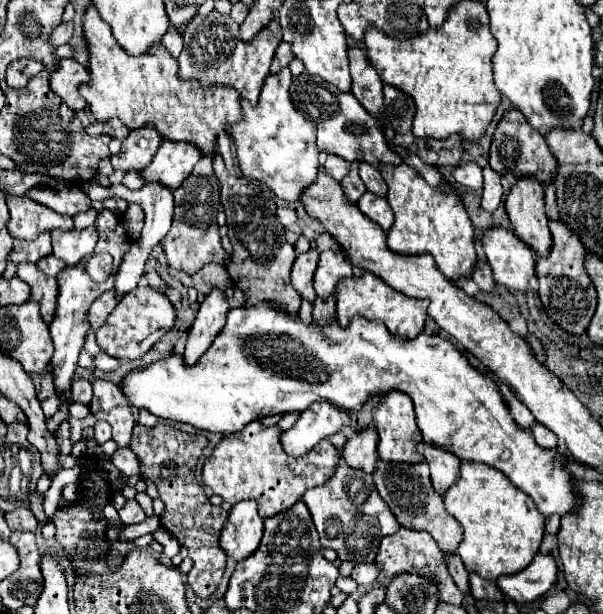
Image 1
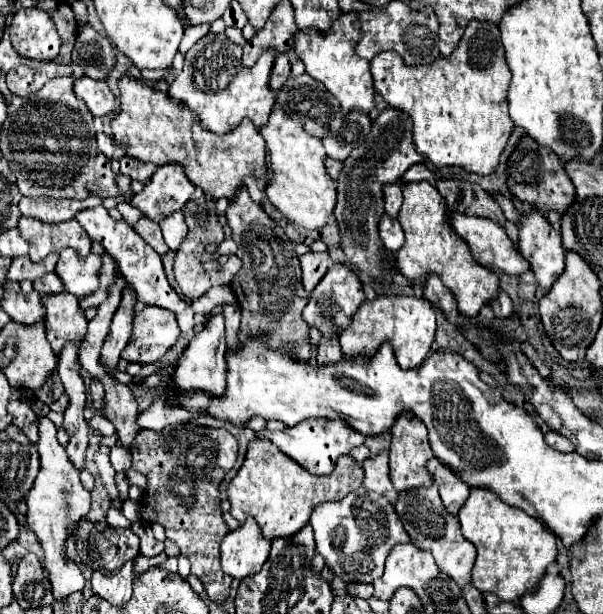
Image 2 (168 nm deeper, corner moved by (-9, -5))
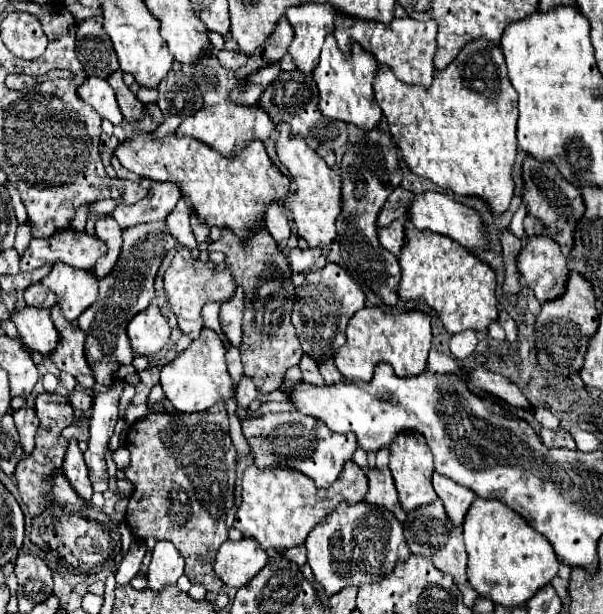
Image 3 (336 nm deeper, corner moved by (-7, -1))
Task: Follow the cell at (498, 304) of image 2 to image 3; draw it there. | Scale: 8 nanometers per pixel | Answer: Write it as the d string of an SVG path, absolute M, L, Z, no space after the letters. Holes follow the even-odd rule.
M500 312L498 314L498 322L500 322L500 326L506 330L506 340L508 342L514 342L516 340L516 322L508 316L508 312Z

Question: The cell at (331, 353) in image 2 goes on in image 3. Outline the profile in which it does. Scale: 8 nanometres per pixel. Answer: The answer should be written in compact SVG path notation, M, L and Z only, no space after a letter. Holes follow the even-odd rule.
M332 358L320 360L320 374L322 374L322 378L324 378L326 384L336 384L336 382L344 380L342 374L336 370L336 364L334 364Z

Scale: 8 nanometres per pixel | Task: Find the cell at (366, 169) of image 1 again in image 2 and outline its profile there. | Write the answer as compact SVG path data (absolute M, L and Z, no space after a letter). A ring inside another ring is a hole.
M390 184L390 186L386 186L386 190L384 190L384 200L386 200L386 214L390 216L390 218L396 218L398 216L398 212L400 212L400 206L402 206L402 188L400 188L400 184Z

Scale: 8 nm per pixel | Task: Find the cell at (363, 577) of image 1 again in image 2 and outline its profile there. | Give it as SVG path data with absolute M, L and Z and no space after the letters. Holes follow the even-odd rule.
M350 584L350 586L346 586L346 592L348 592L350 596L370 598L372 592L374 592L374 588L372 588L372 584L370 584L370 586L366 586L366 584Z

